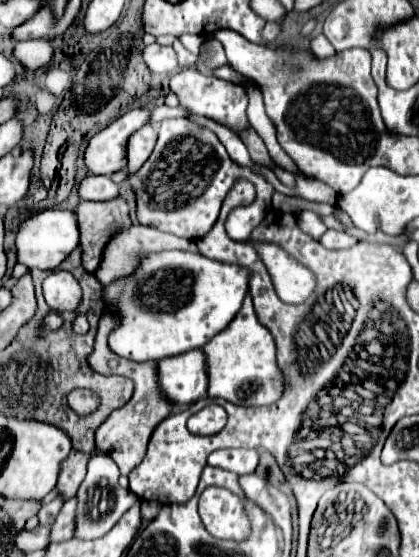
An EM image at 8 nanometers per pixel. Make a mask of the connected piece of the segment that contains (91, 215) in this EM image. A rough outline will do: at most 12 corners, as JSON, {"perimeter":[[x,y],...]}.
{"perimeter":[[121,196],[75,208],[83,268],[95,272],[109,236],[131,224]]}

